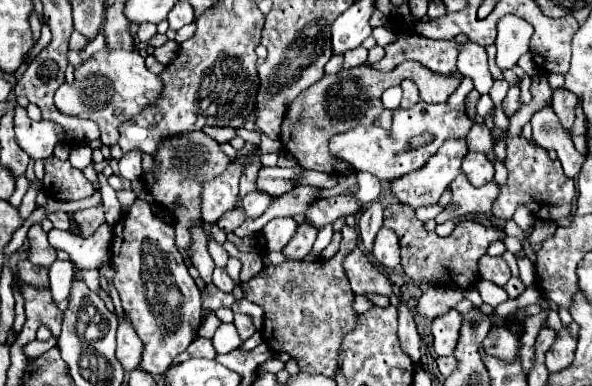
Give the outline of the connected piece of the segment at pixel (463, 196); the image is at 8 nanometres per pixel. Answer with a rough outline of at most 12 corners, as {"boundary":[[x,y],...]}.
{"boundary":[[460,174],[438,224],[468,214],[490,214],[500,194],[494,180],[474,188]]}

